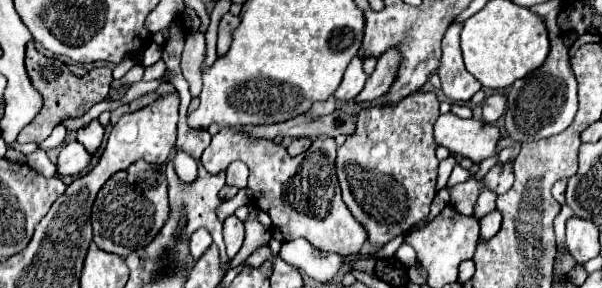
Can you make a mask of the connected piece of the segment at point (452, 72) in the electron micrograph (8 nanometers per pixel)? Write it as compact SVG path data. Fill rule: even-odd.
M452 23L442 39L442 59L438 75L442 79L442 91L452 101L470 101L470 97L482 89L462 63L460 53L460 29L462 23Z

